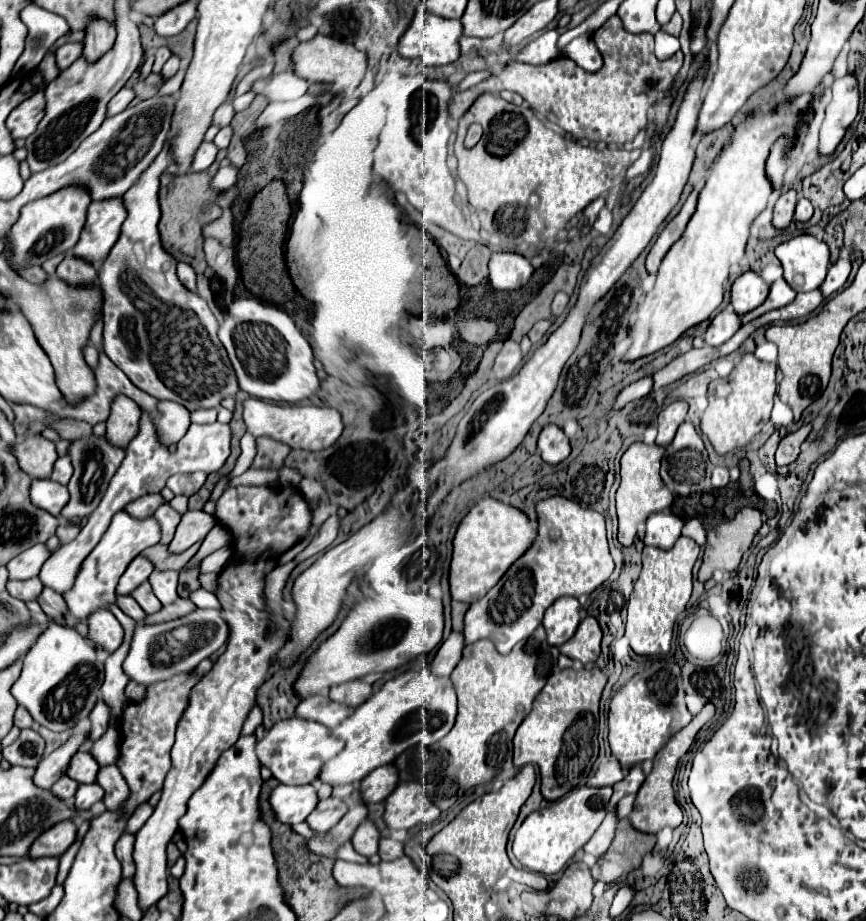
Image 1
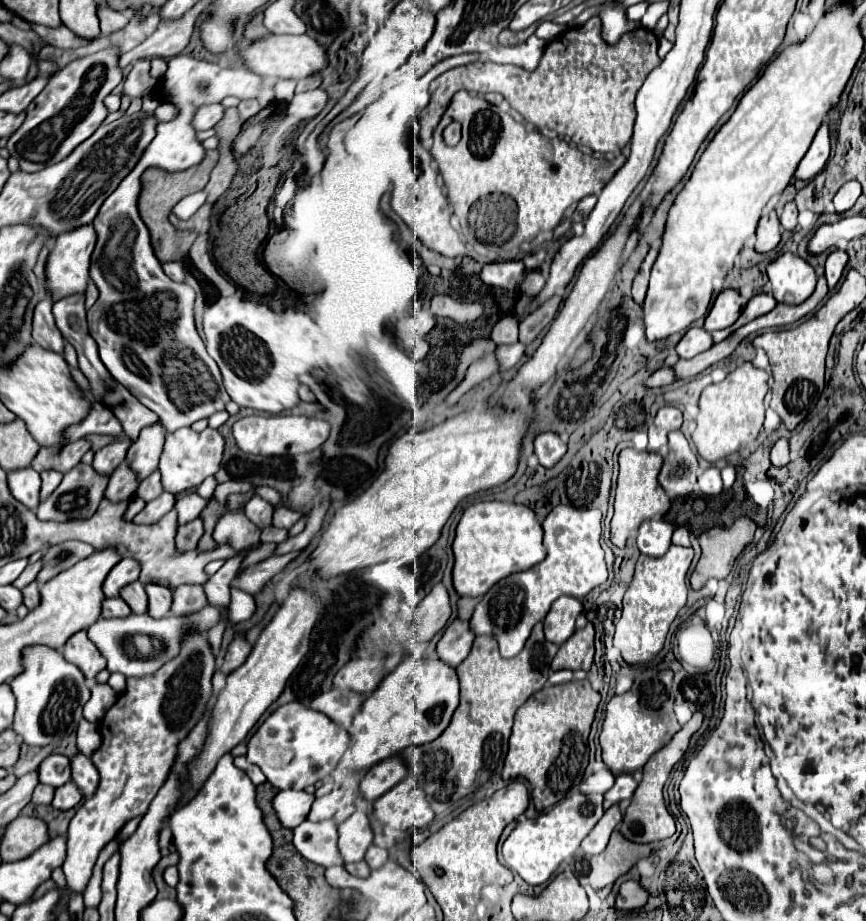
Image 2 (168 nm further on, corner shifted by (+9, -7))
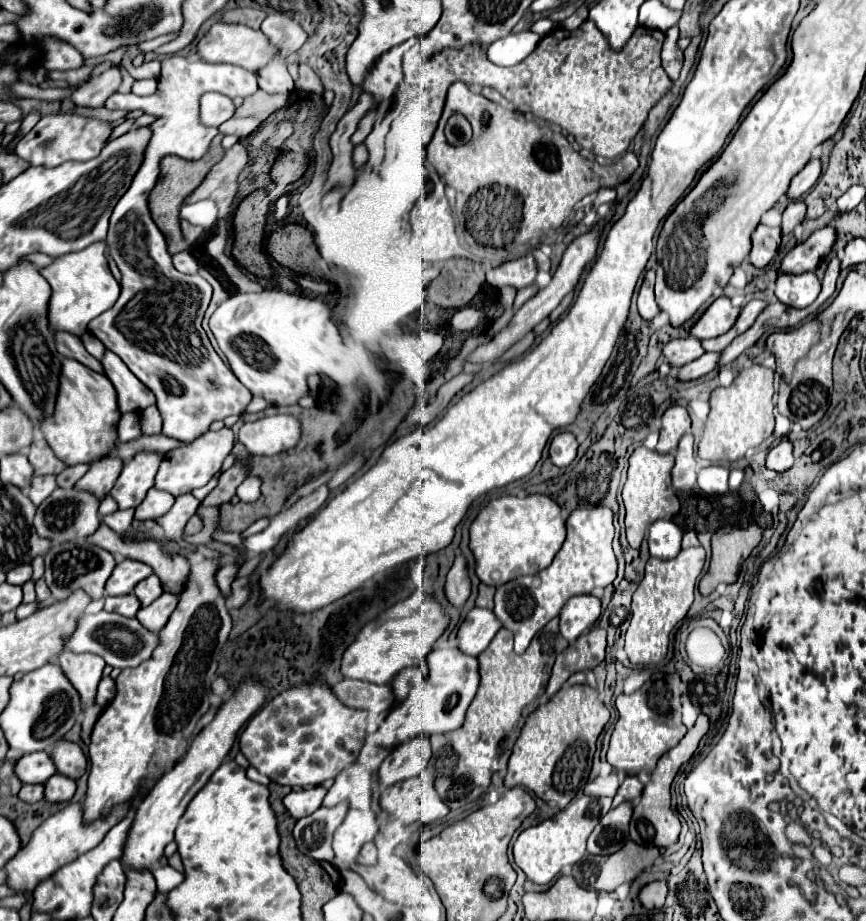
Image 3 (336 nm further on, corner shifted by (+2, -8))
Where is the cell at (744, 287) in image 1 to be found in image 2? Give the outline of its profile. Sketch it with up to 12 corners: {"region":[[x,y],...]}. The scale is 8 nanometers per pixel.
{"region":[[736,289],[718,293],[704,329],[730,327],[748,299]]}

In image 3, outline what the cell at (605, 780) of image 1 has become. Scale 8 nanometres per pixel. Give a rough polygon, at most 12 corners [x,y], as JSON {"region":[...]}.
{"region":[[615,772],[583,786],[589,796],[611,796],[619,788]]}

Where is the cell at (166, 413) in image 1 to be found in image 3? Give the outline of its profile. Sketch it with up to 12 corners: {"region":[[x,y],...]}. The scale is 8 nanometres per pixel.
{"region":[[139,452],[113,490],[119,510],[137,508],[153,486],[161,456]]}

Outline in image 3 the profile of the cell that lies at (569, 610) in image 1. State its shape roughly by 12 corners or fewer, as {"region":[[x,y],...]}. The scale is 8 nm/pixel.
{"region":[[573,596],[561,610],[561,634],[577,640],[601,614],[601,600]]}

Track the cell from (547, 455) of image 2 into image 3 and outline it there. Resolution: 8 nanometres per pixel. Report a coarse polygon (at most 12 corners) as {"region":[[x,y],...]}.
{"region":[[561,432],[549,446],[549,458],[565,468],[575,460],[577,440]]}

